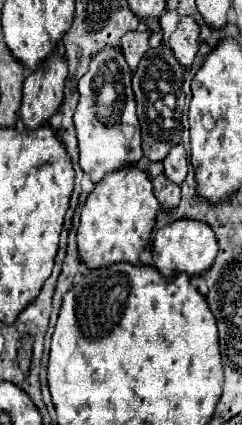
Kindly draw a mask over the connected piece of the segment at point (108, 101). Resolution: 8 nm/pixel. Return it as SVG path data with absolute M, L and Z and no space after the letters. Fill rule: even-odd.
M106 46L102 52L90 58L86 74L78 80L80 102L74 114L74 126L78 134L80 146L80 166L86 174L92 176L92 182L100 182L104 174L124 168L128 164L136 164L142 158L142 142L138 128L134 128L134 136L126 136L128 126L138 126L136 116L136 100L132 92L132 72L126 64L124 54Z

